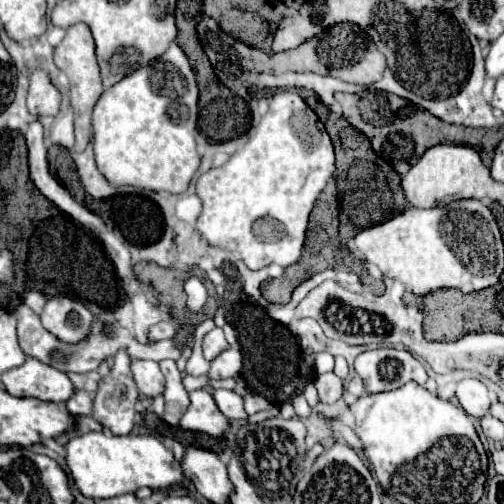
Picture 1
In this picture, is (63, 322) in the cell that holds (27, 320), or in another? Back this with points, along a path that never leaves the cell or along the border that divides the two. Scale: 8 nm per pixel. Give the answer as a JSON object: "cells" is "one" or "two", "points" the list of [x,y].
{"cells":"two","points":[[40,315],[42,325],[52,335],[58,337],[60,341],[68,343],[80,342],[81,338],[85,338],[95,319]]}

